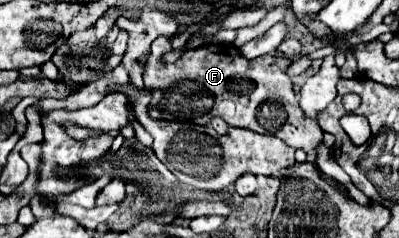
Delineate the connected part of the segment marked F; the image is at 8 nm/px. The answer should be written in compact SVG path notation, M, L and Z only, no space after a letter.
M157 38L151 44L151 56L143 72L145 90L151 92L151 102L147 106L151 118L205 126L213 116L221 116L233 128L271 134L295 150L305 150L307 162L317 168L317 146L323 140L323 130L317 120L305 116L299 106L291 88L291 78L285 74L291 60L279 56L243 60L233 44L211 44L185 52L183 58L167 64L163 62L167 48L169 40Z

